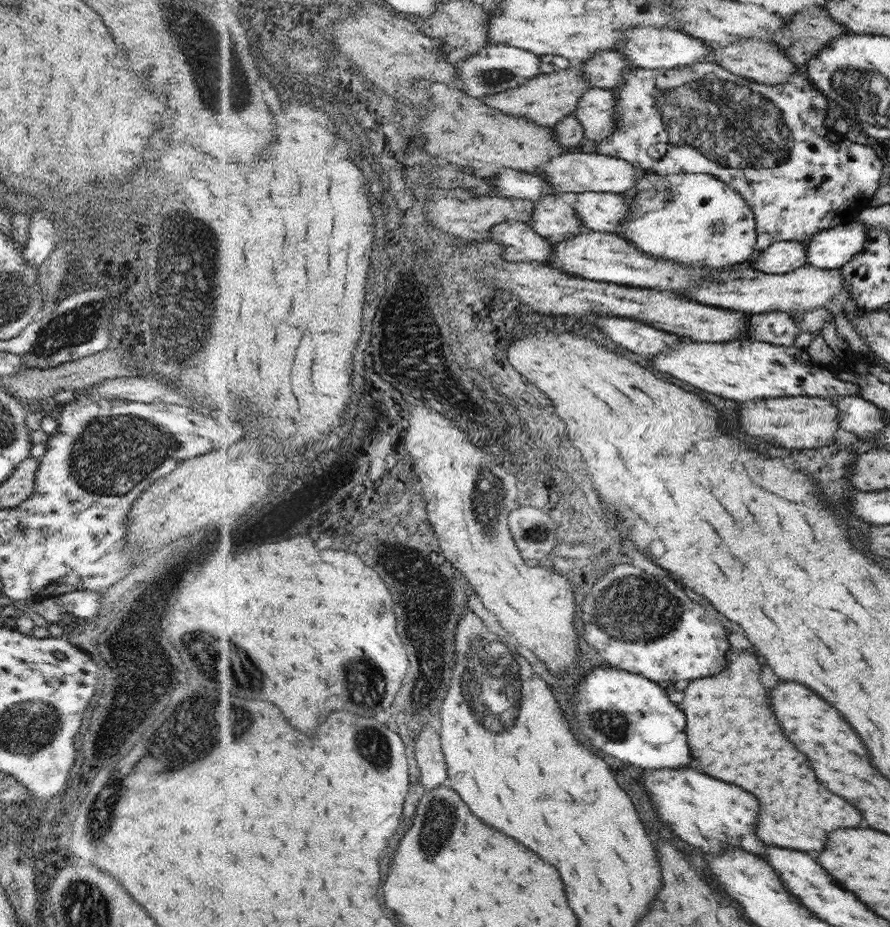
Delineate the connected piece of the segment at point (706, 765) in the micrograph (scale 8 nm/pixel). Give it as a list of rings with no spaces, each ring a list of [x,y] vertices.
[[[732,650],[728,652],[727,666],[718,675],[689,682],[684,689],[684,699],[679,703],[688,716],[688,744],[692,744],[692,752],[696,752],[702,772],[708,772],[708,776],[720,776],[720,780],[728,780],[728,784],[740,784],[740,788],[748,788],[748,792],[760,800],[760,824],[756,824],[760,840],[766,841],[769,846],[818,852],[824,848],[828,832],[838,828],[856,828],[865,820],[852,804],[818,784],[804,754],[786,740],[768,708],[766,688],[762,688],[756,680],[758,672],[758,658],[754,660],[754,656],[746,650],[738,650],[736,656],[736,650]]]

